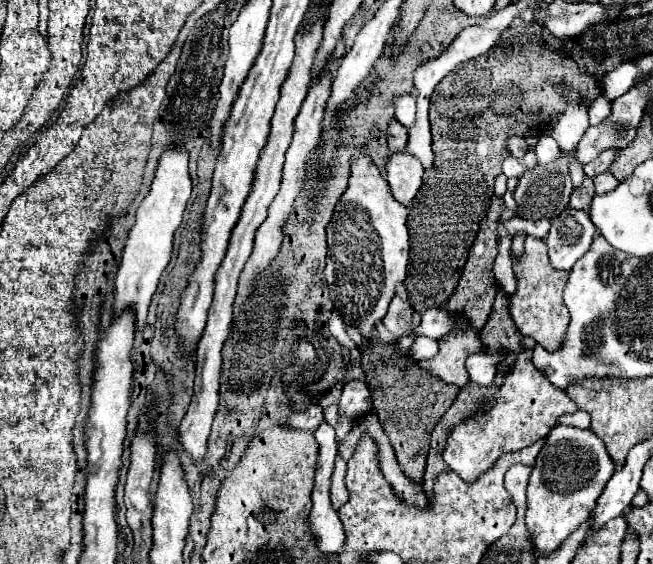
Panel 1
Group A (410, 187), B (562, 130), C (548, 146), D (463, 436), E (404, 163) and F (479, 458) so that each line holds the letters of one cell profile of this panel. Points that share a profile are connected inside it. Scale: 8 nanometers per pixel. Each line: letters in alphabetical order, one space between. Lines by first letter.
A E
B
C
D F

